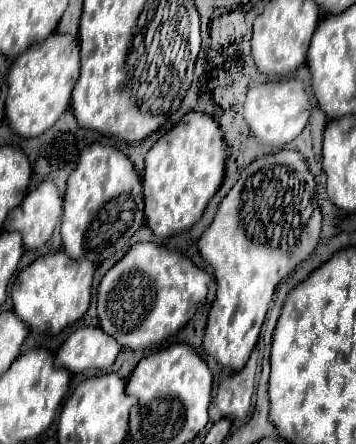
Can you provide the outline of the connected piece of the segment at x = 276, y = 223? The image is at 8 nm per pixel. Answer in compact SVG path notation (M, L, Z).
M280 150L276 154L266 154L262 158L256 158L240 174L238 182L220 202L220 208L212 224L200 236L200 242L198 242L200 254L214 268L214 276L218 282L216 300L208 314L204 348L222 366L228 366L232 370L244 368L244 364L248 362L256 346L260 326L272 302L276 284L286 274L290 274L292 268L298 266L310 252L314 252L318 244L322 214L320 214L318 198L316 198L316 180L312 180L310 184L304 180L304 176L308 174L310 174L308 164L304 156L296 150Z

